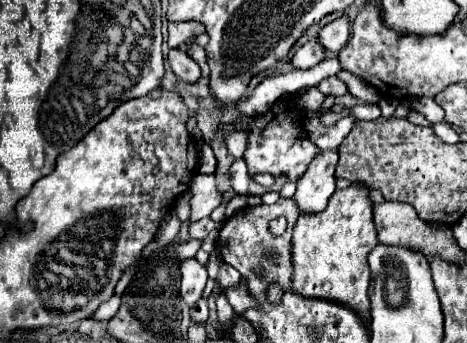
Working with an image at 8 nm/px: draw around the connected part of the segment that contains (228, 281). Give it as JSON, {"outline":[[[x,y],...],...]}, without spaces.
{"outline":[[[220,264],[220,272],[218,272],[218,276],[216,276],[218,292],[222,294],[226,288],[232,288],[232,286],[240,284],[240,278],[242,278],[242,276],[240,276],[232,266],[228,266],[228,264]]]}

